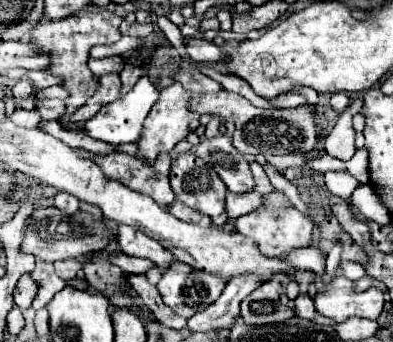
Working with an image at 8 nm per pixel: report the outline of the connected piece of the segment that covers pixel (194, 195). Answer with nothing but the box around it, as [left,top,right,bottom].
[171,152,227,218]

